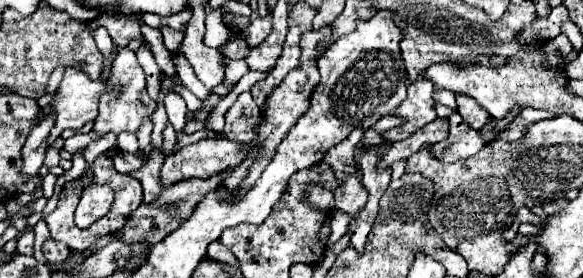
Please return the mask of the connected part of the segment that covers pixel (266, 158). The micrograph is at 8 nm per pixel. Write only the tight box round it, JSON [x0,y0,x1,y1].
[243,26,331,192]

